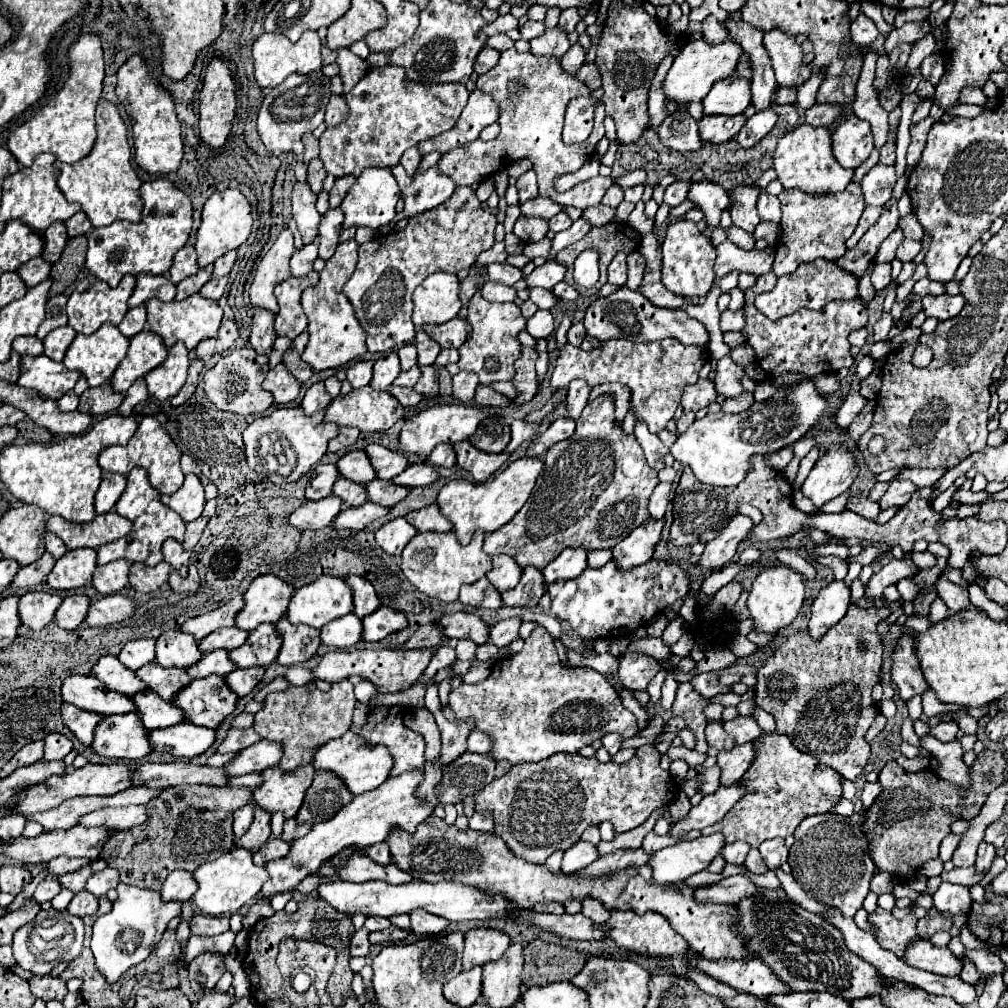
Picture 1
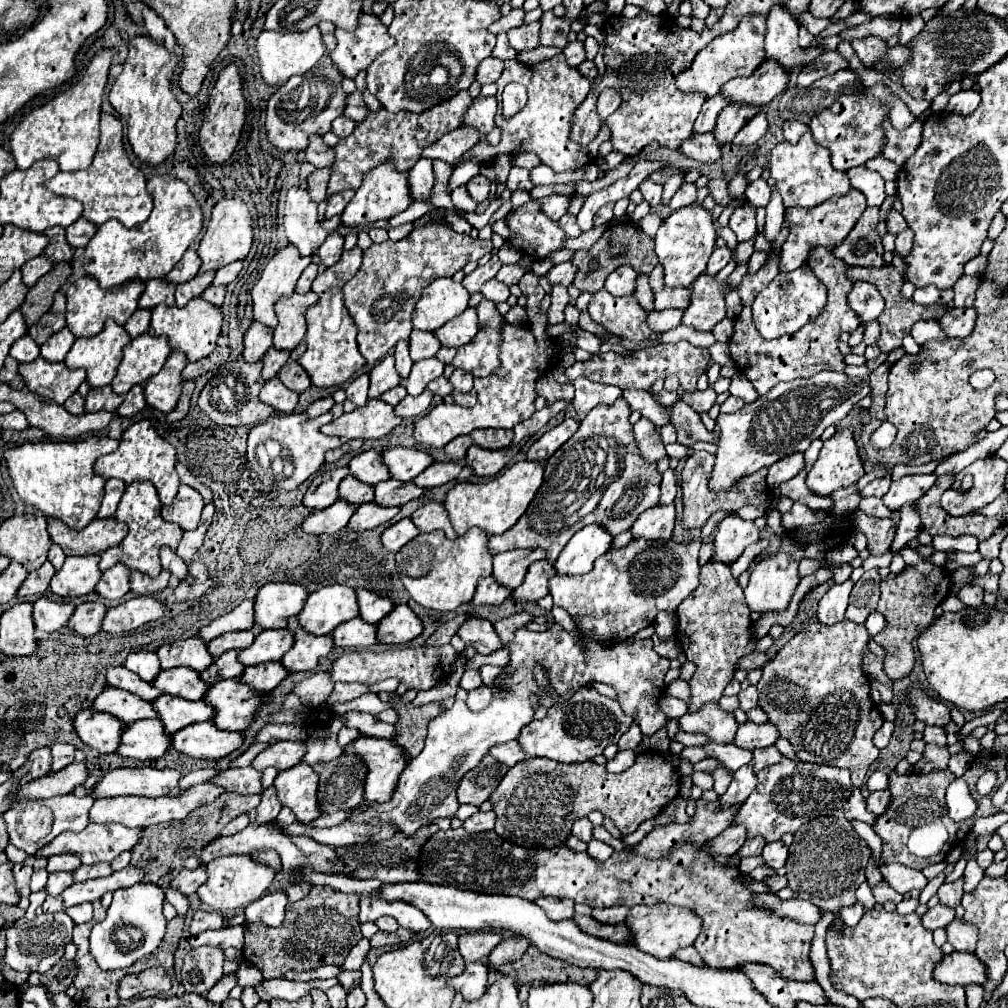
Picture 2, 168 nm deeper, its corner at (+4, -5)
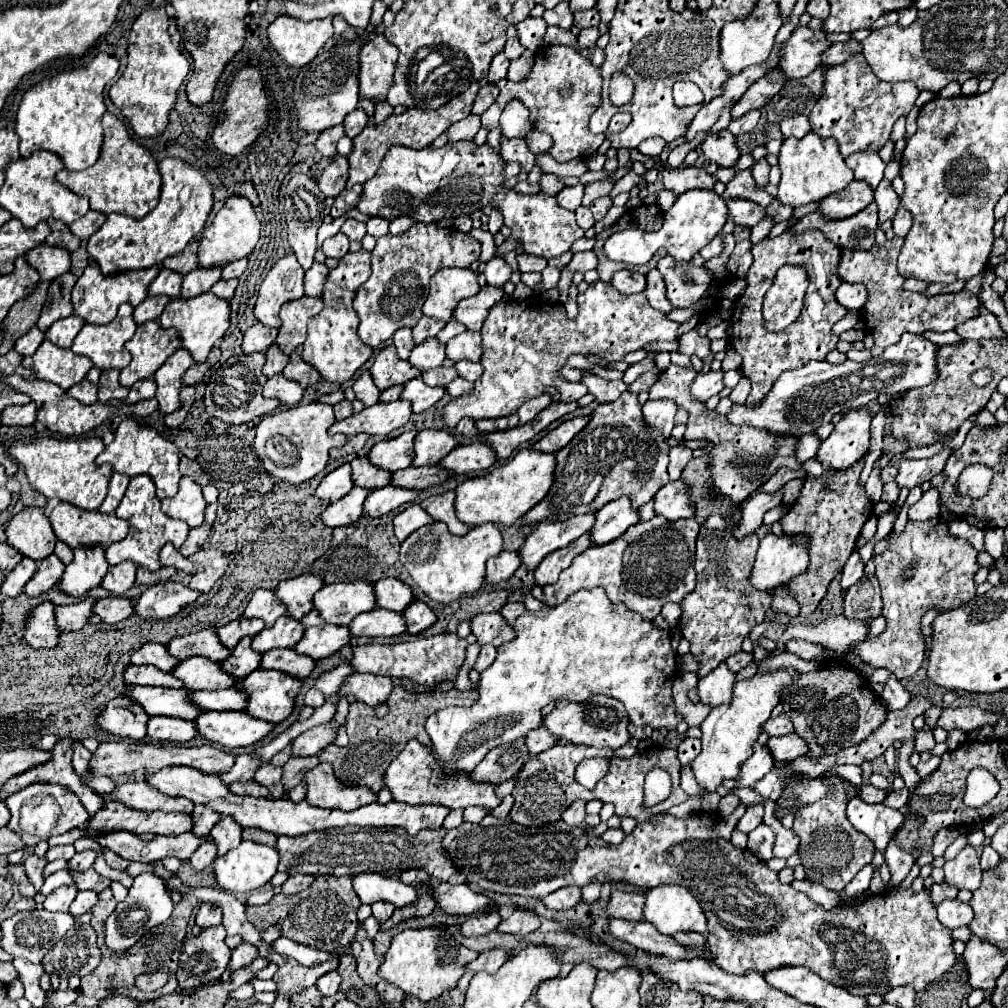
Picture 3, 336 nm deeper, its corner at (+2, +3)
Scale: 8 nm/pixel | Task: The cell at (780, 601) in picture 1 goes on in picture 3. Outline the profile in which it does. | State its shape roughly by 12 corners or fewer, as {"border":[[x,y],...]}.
{"border":[[786,536],[760,540],[750,584],[772,590],[808,568],[808,550]]}

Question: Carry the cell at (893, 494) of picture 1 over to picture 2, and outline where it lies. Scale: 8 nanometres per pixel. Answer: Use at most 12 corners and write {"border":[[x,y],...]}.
{"border":[[912,474],[892,482],[884,504],[900,510],[920,500],[934,482],[934,474]]}

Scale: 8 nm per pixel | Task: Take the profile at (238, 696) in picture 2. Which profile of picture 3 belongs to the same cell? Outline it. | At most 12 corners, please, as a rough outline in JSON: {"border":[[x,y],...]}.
{"border":[[278,670],[236,678],[248,716],[276,724],[302,682]]}

